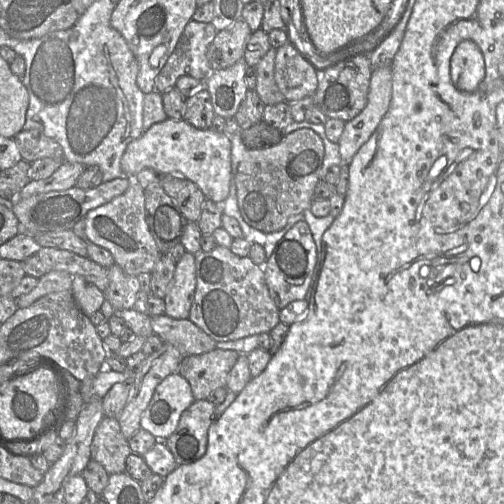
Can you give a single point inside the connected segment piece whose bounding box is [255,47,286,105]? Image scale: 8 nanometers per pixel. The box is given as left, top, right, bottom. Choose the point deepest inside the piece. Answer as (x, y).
(266, 87)

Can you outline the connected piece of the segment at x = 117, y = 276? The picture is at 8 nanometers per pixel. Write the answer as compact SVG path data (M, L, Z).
M116 263L107 268L107 275L109 285L104 294L114 310L133 309L140 290L137 277L126 274Z

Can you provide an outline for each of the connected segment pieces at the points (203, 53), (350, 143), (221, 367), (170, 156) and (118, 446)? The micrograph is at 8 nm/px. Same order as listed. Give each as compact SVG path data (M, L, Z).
M190 20L155 79L155 91L163 93L175 87L177 79L183 75L205 81L212 72L207 49L217 32L212 23Z
M391 66L374 67L367 104L355 118L345 123L338 141L339 152L344 162L350 162L361 146L368 141L388 111L391 97Z
M215 348L200 355L184 356L178 373L189 382L195 400L205 400L214 390L226 387L239 355L234 350Z
M167 118L153 124L143 134L130 142L121 158L121 169L128 178L134 178L141 170L150 168L159 175L173 174L182 176L195 183L205 197L215 203L223 202L230 192L231 179L231 137L225 132L211 129L198 129L184 119Z
M105 416L92 439L91 459L101 464L109 475L118 474L125 472L130 453L129 442L122 434L118 420Z

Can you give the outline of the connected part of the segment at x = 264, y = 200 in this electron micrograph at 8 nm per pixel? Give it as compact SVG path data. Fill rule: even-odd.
M309 128L294 130L273 146L247 149L235 178L238 208L245 222L261 232L272 233L283 229L290 216L308 209L324 155L321 137Z

